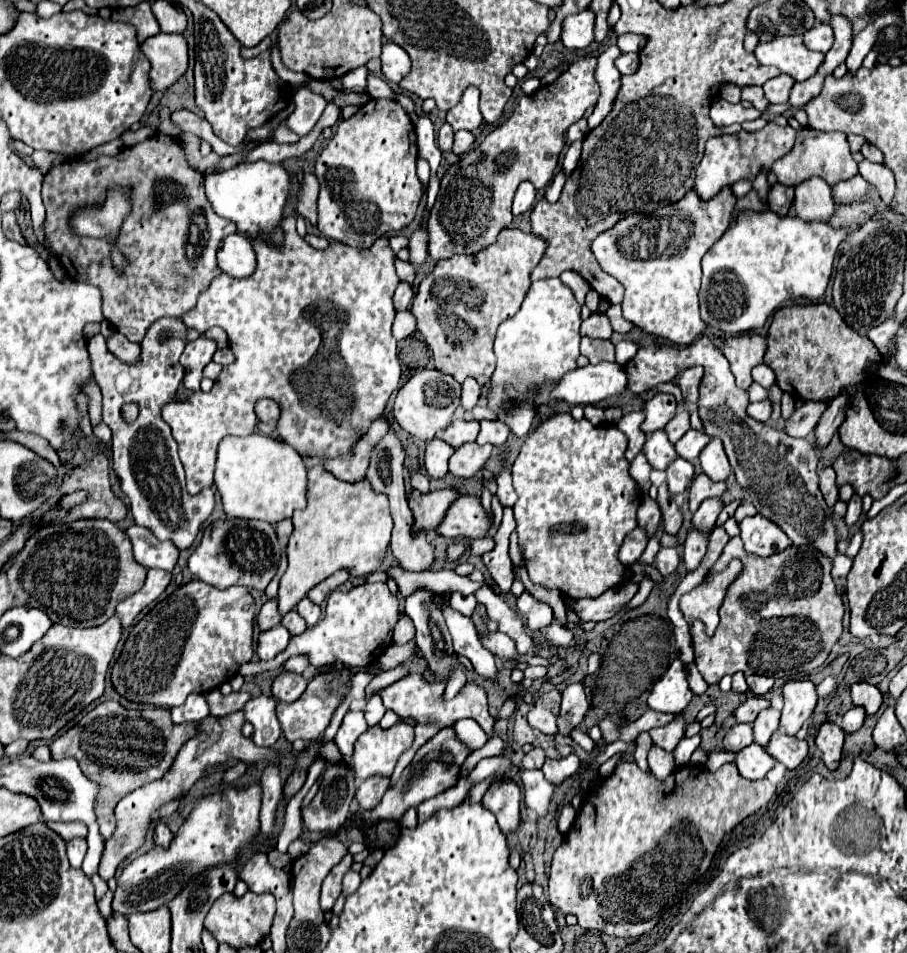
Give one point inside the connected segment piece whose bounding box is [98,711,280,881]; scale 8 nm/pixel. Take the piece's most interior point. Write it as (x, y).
(134, 813)

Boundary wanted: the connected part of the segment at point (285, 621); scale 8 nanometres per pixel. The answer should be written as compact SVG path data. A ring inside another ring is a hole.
M290 611L282 617L282 625L290 631L290 635L302 635L306 631L306 621L298 617L296 611Z

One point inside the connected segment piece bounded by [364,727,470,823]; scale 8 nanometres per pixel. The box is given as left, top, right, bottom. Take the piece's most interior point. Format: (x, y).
(435, 767)

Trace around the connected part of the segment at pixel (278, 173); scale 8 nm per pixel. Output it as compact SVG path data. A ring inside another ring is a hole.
M268 161L240 163L230 171L208 175L204 185L208 199L212 201L212 207L220 217L234 221L238 225L238 231L248 233L252 241L262 239L274 247L282 247L284 231L280 223L284 219L284 207L290 201L292 193L290 171L286 169L284 163L268 163Z

